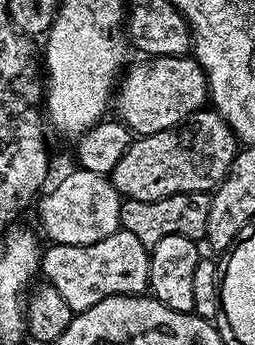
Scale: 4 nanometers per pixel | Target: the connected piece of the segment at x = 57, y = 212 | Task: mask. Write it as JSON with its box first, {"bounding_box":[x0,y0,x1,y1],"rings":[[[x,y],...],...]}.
{"bounding_box":[38,170,120,244],"rings":[[[74,170],[47,197],[38,201],[39,220],[43,223],[43,232],[53,244],[88,244],[101,242],[109,234],[120,231],[119,191],[113,187],[110,179],[89,170]]]}

